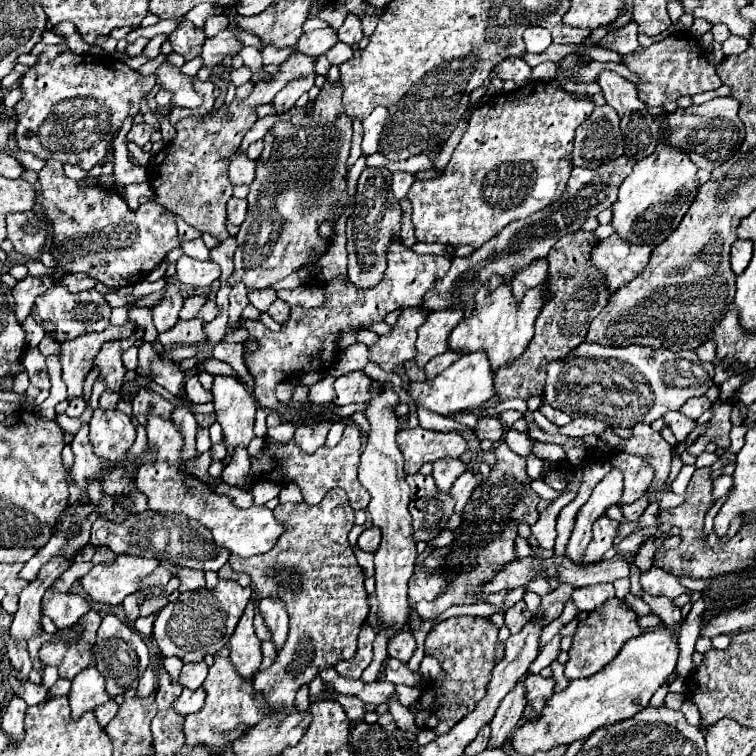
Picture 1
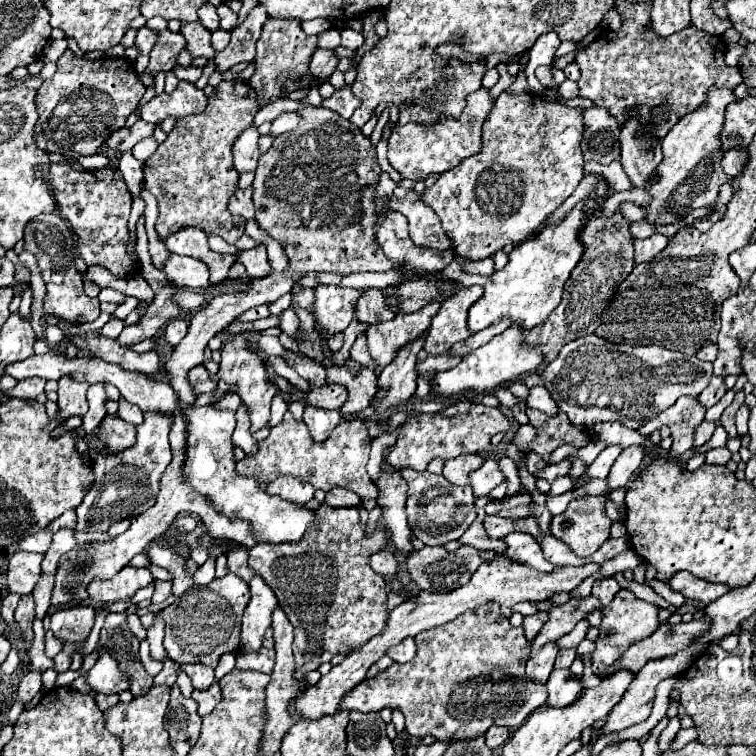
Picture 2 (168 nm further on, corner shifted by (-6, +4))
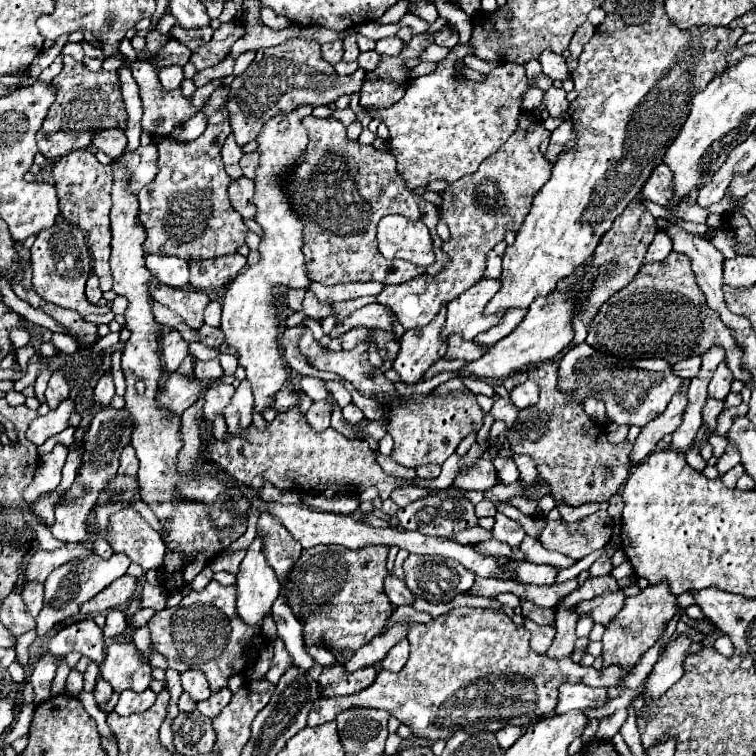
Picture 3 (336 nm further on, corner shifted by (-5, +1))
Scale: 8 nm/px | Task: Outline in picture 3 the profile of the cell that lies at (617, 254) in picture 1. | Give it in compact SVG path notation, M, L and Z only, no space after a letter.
M658 231L652 245L648 247L648 253L644 257L644 263L658 263L662 259L666 259L672 251L672 243L670 243L670 237L664 233L664 231Z

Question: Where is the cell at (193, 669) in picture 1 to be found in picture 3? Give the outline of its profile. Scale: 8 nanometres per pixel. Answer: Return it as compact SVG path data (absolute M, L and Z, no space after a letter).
M186 671L180 675L182 679L182 689L194 699L194 701L202 701L210 697L210 687L206 681L206 675L202 675L202 671Z

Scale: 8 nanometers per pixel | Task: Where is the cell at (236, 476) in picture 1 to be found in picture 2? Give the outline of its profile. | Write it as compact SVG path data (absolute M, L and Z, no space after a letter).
M239 406L239 410L237 410L237 426L235 426L235 432L233 432L233 444L239 446L245 452L245 456L255 456L257 442L251 436L249 426L251 426L249 424L249 416L247 416L245 408Z

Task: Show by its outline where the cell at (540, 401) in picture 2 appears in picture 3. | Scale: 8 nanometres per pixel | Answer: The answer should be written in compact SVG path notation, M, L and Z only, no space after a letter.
M528 379L526 383L522 383L522 385L518 385L516 389L512 389L510 399L512 399L512 403L514 403L518 409L530 407L530 405L538 403L538 385L536 385L532 379Z

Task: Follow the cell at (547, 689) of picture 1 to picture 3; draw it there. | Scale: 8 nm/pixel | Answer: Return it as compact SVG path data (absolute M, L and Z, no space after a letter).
M564 683L560 687L556 713L568 713L572 709L600 709L608 703L608 689L592 689L582 683Z

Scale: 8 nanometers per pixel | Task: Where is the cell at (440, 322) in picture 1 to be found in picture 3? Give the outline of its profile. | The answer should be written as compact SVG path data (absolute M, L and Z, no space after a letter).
M482 279L474 287L466 289L458 299L448 303L448 317L442 327L442 335L460 333L464 339L474 339L478 333L492 329L506 311L494 315L482 315L486 303L498 293L500 279Z

